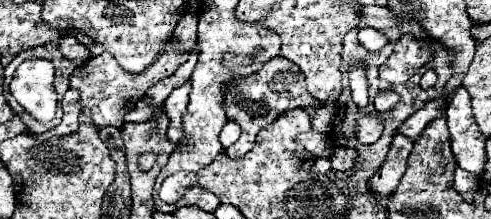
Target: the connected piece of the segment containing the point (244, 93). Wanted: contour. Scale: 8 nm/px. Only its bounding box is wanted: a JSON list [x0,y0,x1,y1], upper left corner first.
[224,56,316,160]

